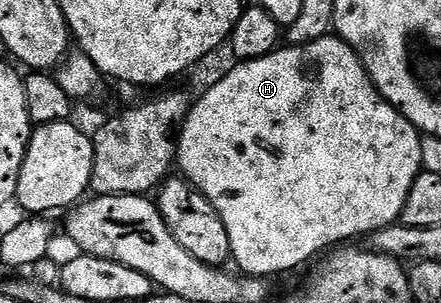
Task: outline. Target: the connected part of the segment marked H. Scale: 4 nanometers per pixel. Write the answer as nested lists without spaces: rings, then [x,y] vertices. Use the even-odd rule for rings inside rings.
[[[335,34],[318,38],[318,42],[294,44],[277,47],[275,52],[266,54],[257,60],[246,60],[235,65],[217,84],[212,84],[200,96],[200,101],[188,109],[188,116],[180,128],[176,142],[175,167],[180,168],[179,175],[203,194],[212,208],[222,218],[226,234],[230,234],[232,260],[245,276],[263,276],[273,278],[279,272],[292,272],[303,266],[307,260],[315,261],[321,254],[327,253],[333,246],[352,242],[355,236],[367,237],[379,228],[389,228],[399,221],[410,186],[414,178],[422,171],[421,133],[394,107],[374,86],[370,74],[358,54],[347,42]]]

